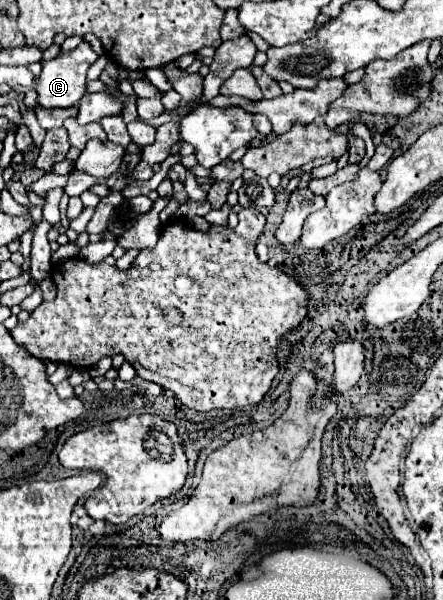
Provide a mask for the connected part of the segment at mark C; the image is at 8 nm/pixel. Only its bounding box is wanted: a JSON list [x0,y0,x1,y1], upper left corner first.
[36,42,98,108]

